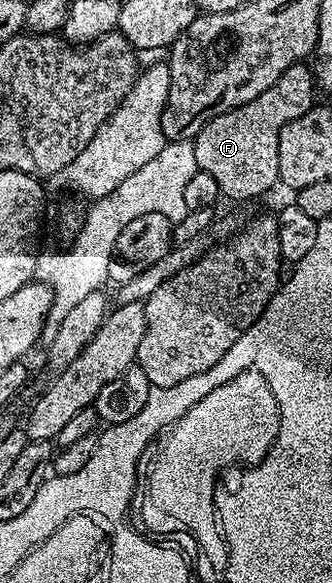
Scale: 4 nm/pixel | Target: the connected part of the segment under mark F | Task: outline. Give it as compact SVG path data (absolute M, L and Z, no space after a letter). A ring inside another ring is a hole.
M299 63L288 67L268 91L256 95L248 103L236 107L219 117L213 117L192 138L199 170L216 179L219 194L234 201L250 201L262 197L273 185L279 184L280 131L292 119L313 109L316 104L316 77L309 64Z

